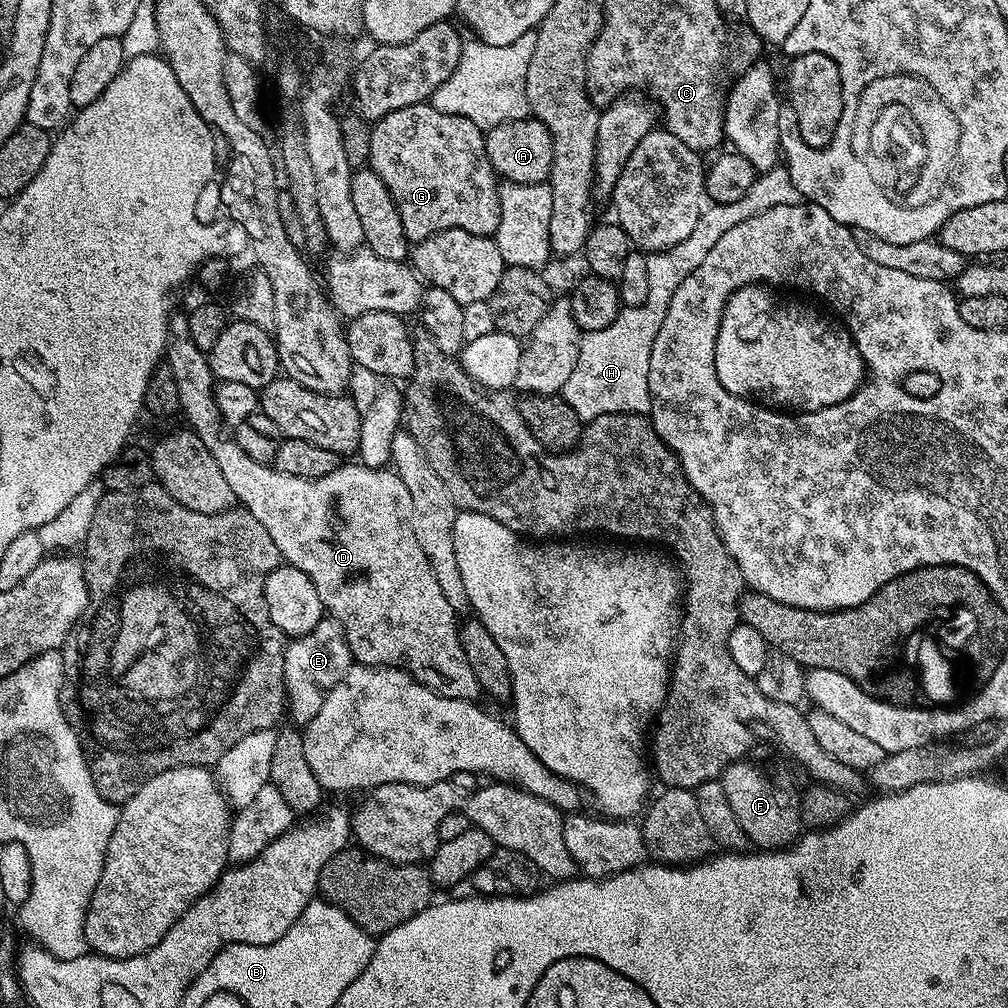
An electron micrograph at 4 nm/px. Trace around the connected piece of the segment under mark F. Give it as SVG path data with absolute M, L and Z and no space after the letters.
M741 758L728 765L719 782L730 798L730 806L738 817L742 830L746 830L749 841L760 850L779 850L796 843L802 832L800 809L792 800L763 772L747 759Z

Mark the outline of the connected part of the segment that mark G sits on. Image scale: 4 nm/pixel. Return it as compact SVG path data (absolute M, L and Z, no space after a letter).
M425 102L394 110L375 121L371 129L368 164L386 184L386 190L390 192L390 198L394 200L394 206L402 218L402 230L406 230L409 242L419 242L430 238L430 234L451 228L495 237L500 221L500 184L486 154L481 125L458 114L442 114L442 110L434 110L431 103Z

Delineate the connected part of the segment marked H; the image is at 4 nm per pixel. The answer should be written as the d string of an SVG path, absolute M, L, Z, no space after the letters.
M788 167L771 168L769 172L757 175L754 186L750 186L750 190L746 190L738 202L709 203L701 211L698 226L694 226L694 234L690 234L686 242L678 242L678 246L668 248L665 252L651 253L646 262L646 274L650 274L650 294L646 302L637 308L621 310L614 322L606 326L606 330L581 335L574 374L570 374L562 390L565 402L575 410L578 418L587 422L602 414L615 412L651 413L652 395L648 381L650 349L654 346L654 338L658 338L662 318L666 318L670 298L674 298L674 290L678 290L682 278L690 275L706 259L706 254L710 254L711 248L733 226L738 226L738 222L746 222L746 218L754 218L754 214L762 214L762 210L770 210L774 206L794 206L801 200L800 191L798 186L794 186L794 178L790 178Z

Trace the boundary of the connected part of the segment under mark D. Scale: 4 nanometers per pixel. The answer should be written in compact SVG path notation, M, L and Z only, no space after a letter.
M173 315L170 321L166 366L170 370L170 374L174 374L174 383L178 386L180 412L182 416L188 419L187 427L191 431L197 432L202 438L202 442L206 442L210 454L214 454L214 462L218 462L218 467L222 469L222 475L226 478L226 483L230 485L235 503L246 509L250 514L254 514L254 518L258 518L258 522L262 522L262 526L266 526L266 534L270 534L270 538L274 538L274 546L278 546L281 557L291 567L305 572L310 578L310 582L314 582L314 586L318 590L318 598L322 598L327 615L338 621L342 626L344 636L348 639L348 645L352 651L353 661L357 665L370 668L401 668L402 671L408 673L415 683L426 685L428 689L440 696L454 698L455 700L475 701L477 699L476 695L480 696L482 689L478 678L474 676L474 672L470 668L470 662L466 660L466 654L462 650L458 614L446 602L446 594L442 594L442 589L438 587L438 581L434 578L434 570L430 570L430 562L426 558L426 554L422 554L422 546L418 546L418 538L414 534L414 498L410 498L410 490L406 490L406 485L402 482L400 475L388 468L371 468L359 462L353 462L353 464L344 462L341 463L340 467L322 478L307 480L306 478L294 478L294 474L282 474L272 464L254 462L254 458L250 458L250 454L246 454L246 450L242 450L242 446L229 433L228 436L224 433L226 428L220 419L220 411L216 405L216 385L218 381L210 370L207 355L202 350L198 350L194 338L190 338L187 315Z

